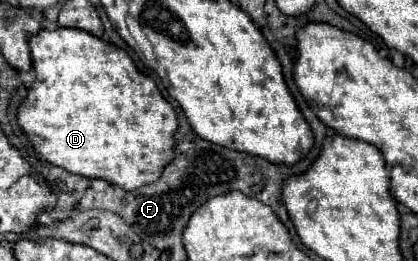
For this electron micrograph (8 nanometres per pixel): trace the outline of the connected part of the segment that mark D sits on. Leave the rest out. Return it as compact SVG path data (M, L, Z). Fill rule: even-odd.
M43 29L29 41L29 45L37 79L31 85L25 103L19 107L17 121L35 151L45 161L69 173L89 179L105 179L125 191L155 183L163 169L175 159L173 135L177 131L177 111L161 95L155 81L141 73L123 49L79 29Z

